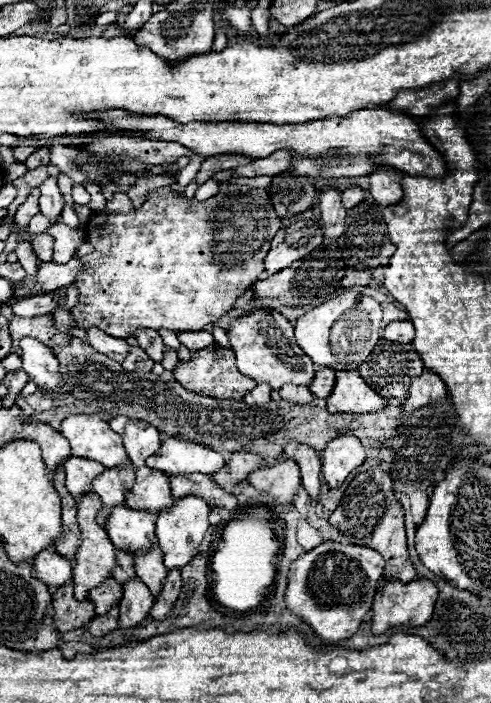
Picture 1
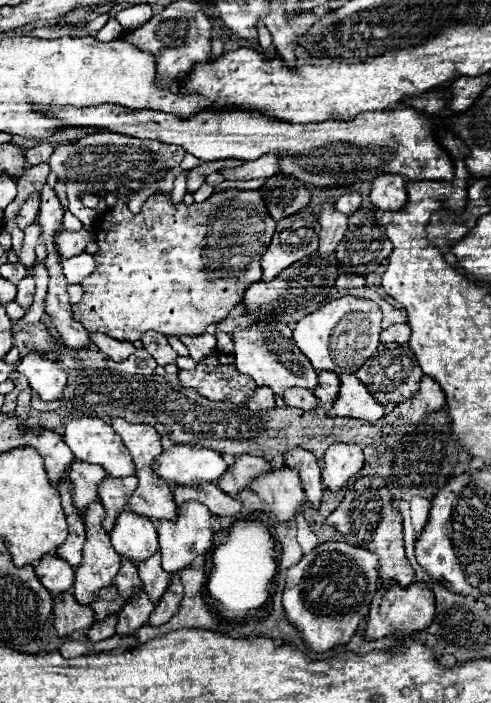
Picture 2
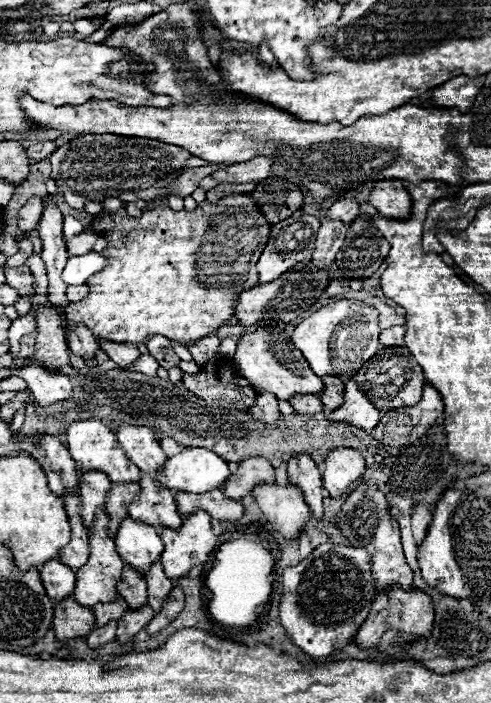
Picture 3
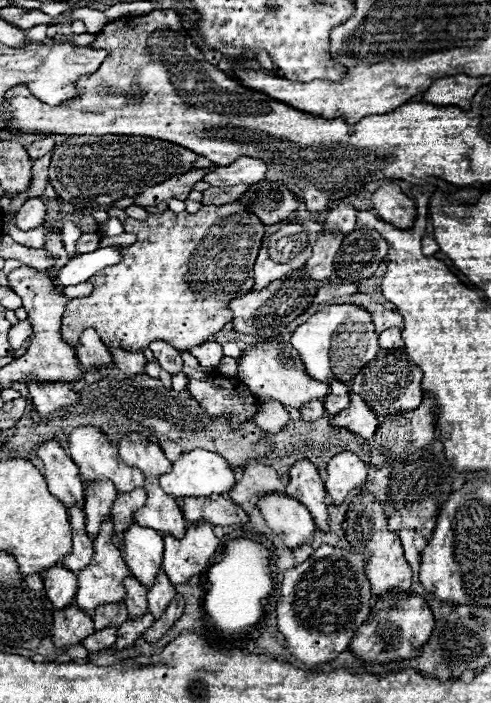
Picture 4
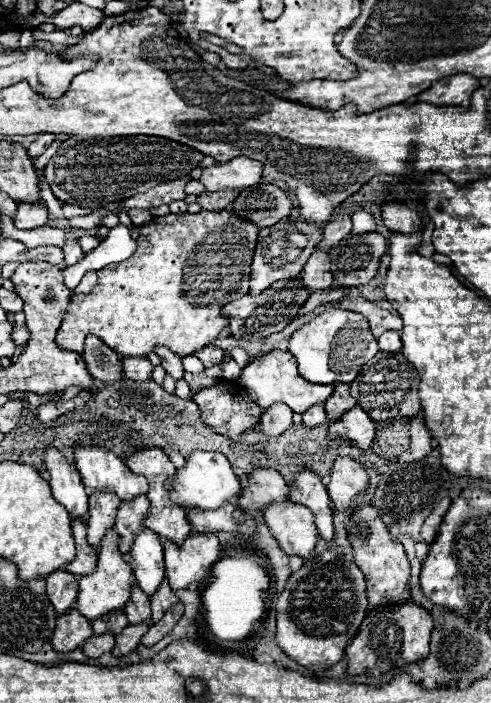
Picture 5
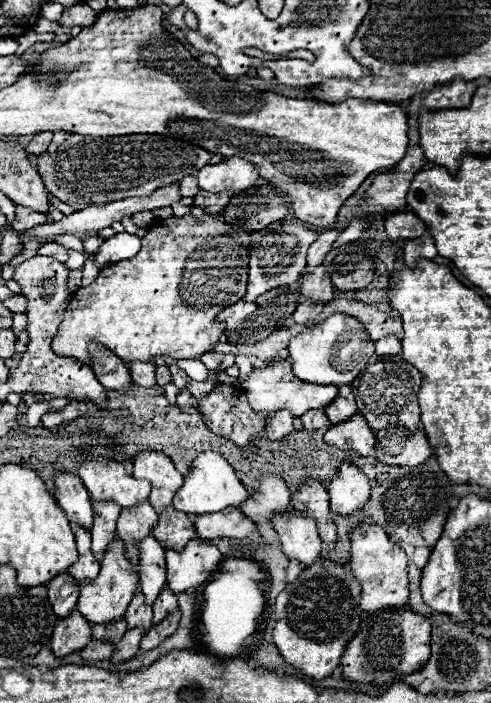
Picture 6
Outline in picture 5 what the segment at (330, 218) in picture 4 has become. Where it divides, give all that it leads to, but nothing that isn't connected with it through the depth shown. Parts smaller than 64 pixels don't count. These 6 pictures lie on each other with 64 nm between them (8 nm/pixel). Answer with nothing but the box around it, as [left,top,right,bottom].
[318,212,352,250]

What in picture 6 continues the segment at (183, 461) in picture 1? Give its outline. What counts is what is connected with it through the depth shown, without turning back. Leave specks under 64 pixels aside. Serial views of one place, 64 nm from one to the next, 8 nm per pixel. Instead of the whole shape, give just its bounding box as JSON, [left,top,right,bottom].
[172,452,248,514]

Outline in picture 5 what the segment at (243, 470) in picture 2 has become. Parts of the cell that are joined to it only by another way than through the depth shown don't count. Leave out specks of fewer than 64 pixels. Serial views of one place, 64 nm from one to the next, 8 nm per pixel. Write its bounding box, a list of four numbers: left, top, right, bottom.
[238,468,288,510]

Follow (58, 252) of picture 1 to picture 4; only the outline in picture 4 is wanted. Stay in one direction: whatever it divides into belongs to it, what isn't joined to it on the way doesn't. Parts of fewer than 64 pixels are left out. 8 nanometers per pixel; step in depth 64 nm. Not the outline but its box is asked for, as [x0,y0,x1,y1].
[76,234,100,254]

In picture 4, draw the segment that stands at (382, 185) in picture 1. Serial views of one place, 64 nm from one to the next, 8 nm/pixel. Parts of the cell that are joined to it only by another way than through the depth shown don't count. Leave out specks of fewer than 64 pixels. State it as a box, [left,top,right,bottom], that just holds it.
[372,184,416,228]

